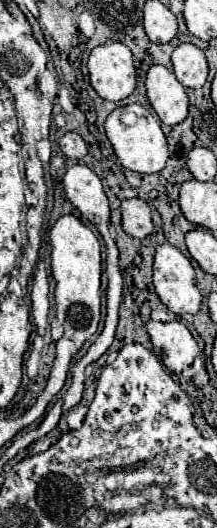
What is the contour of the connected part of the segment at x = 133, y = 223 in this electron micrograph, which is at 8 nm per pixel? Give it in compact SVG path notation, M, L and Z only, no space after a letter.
M139 197L125 199L121 203L121 215L123 215L123 229L131 237L143 239L153 233L151 209L143 199L139 199Z

